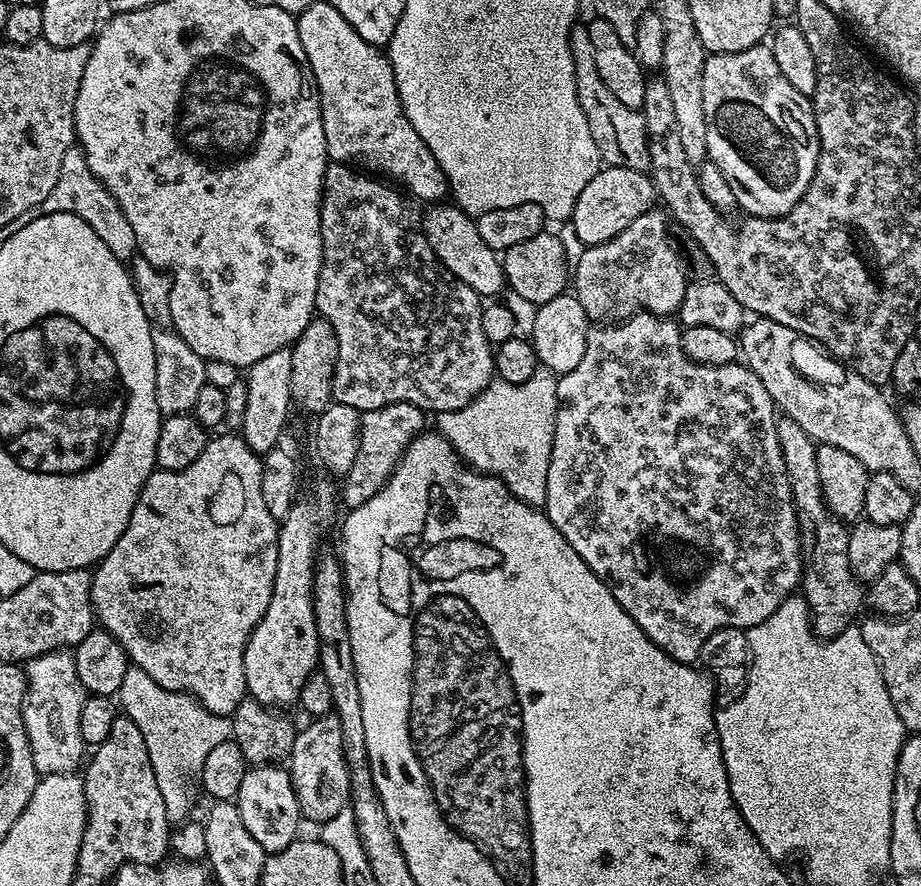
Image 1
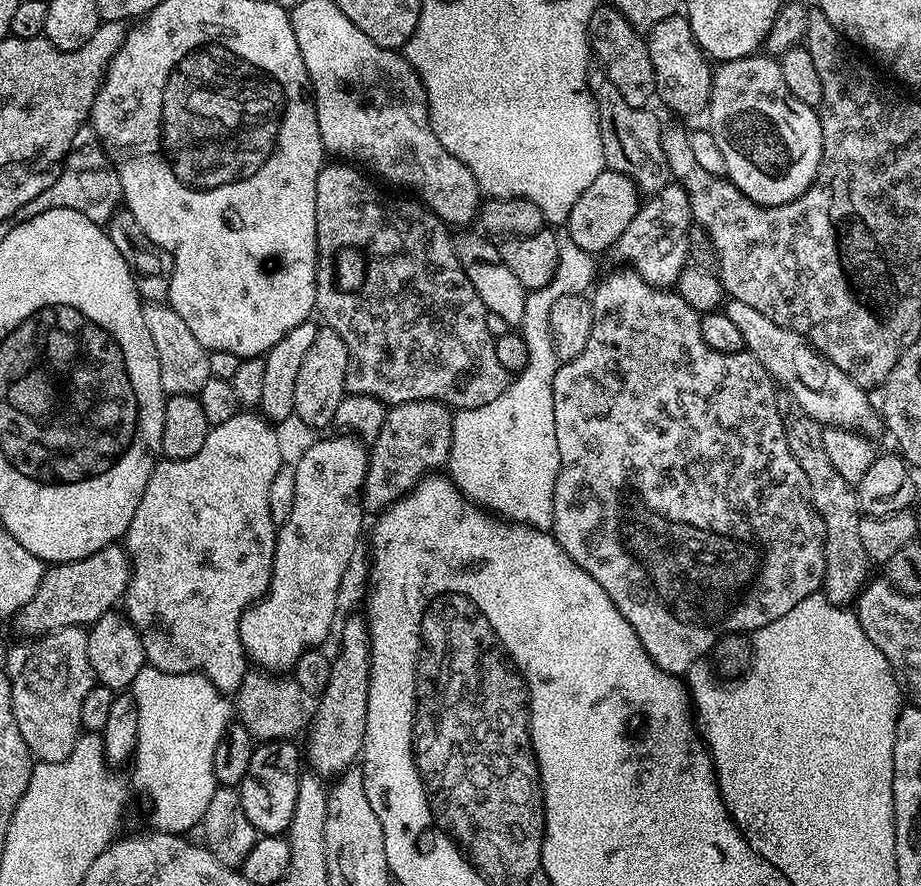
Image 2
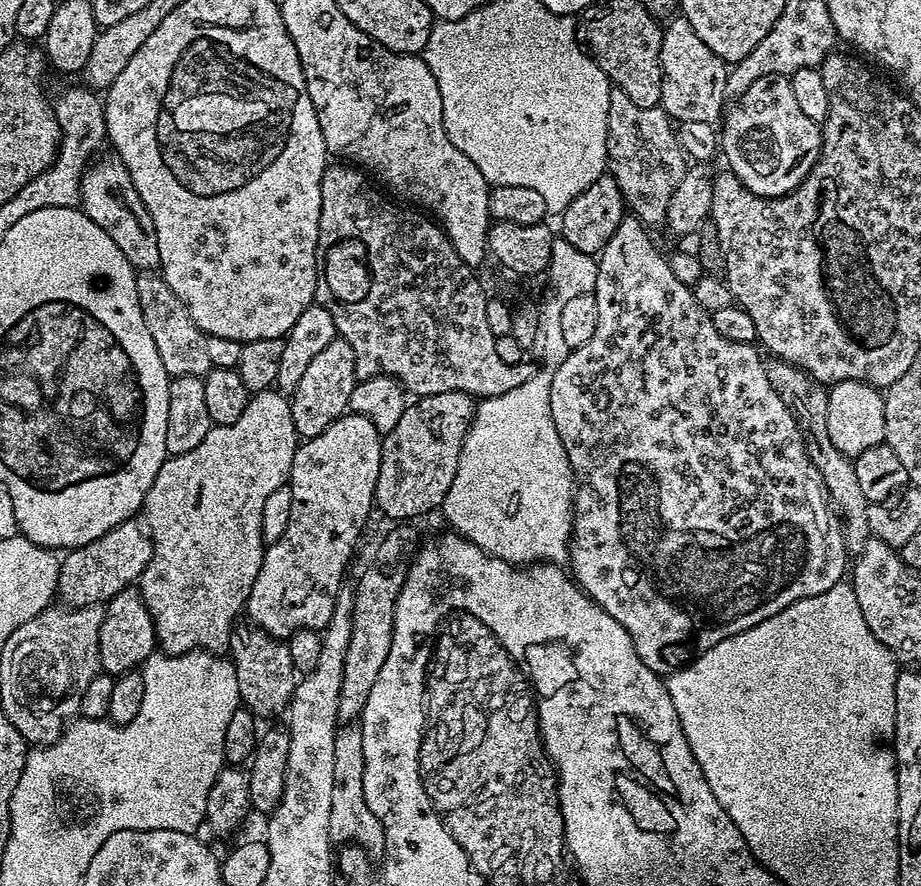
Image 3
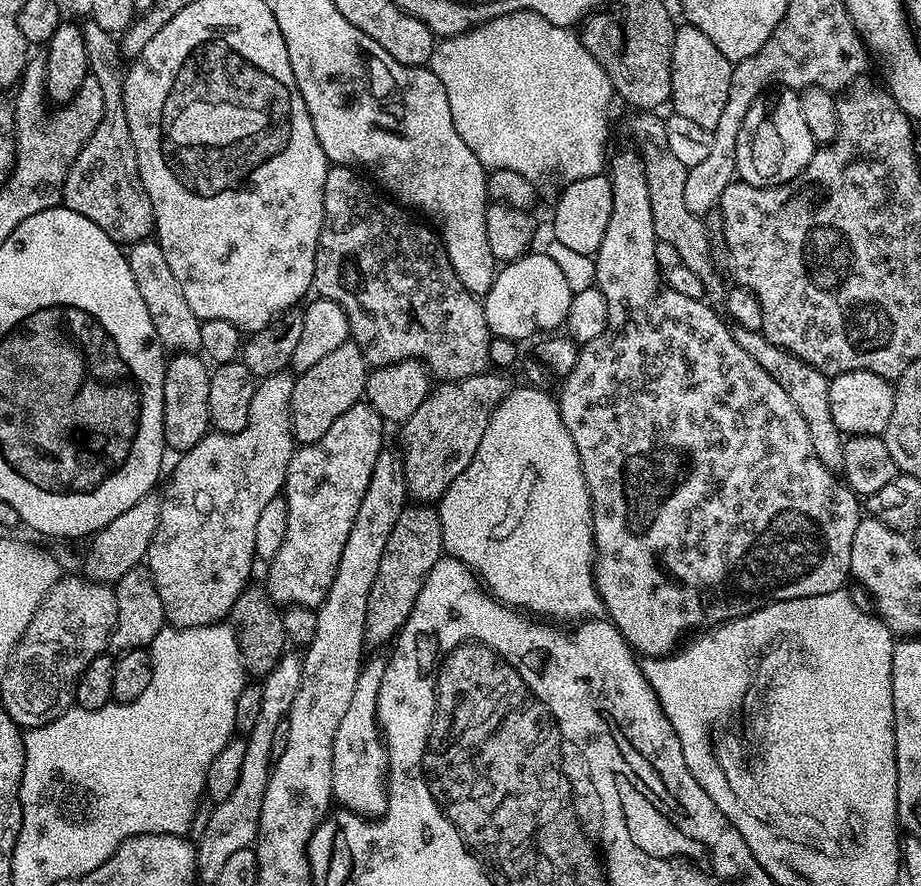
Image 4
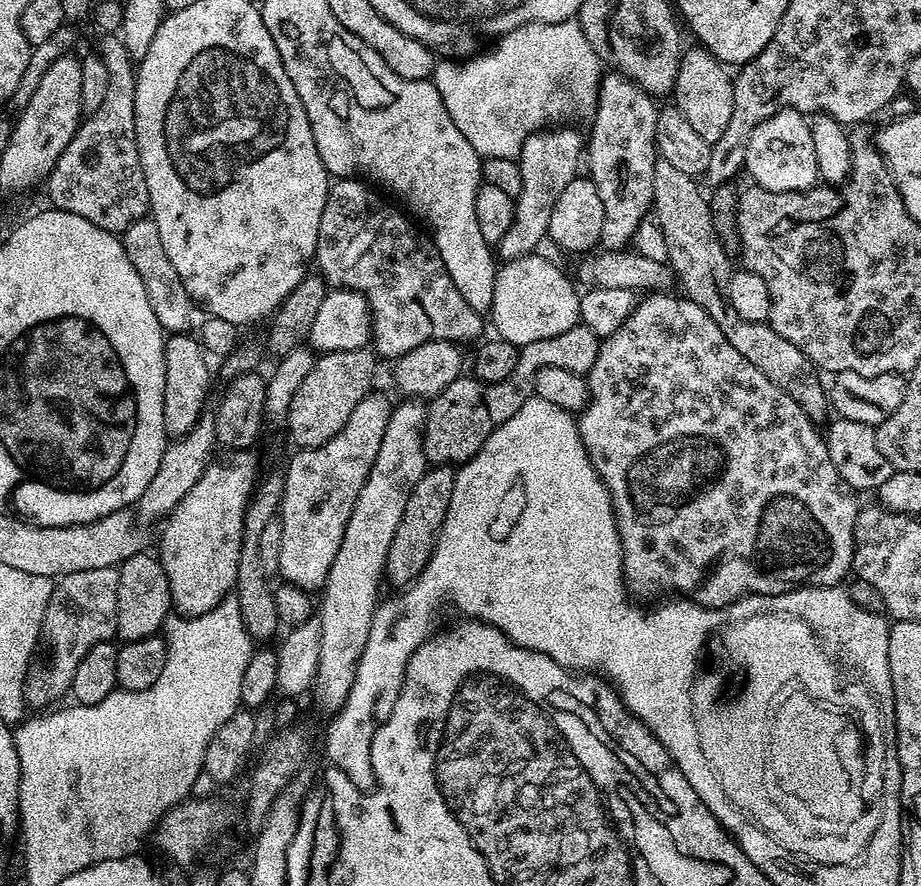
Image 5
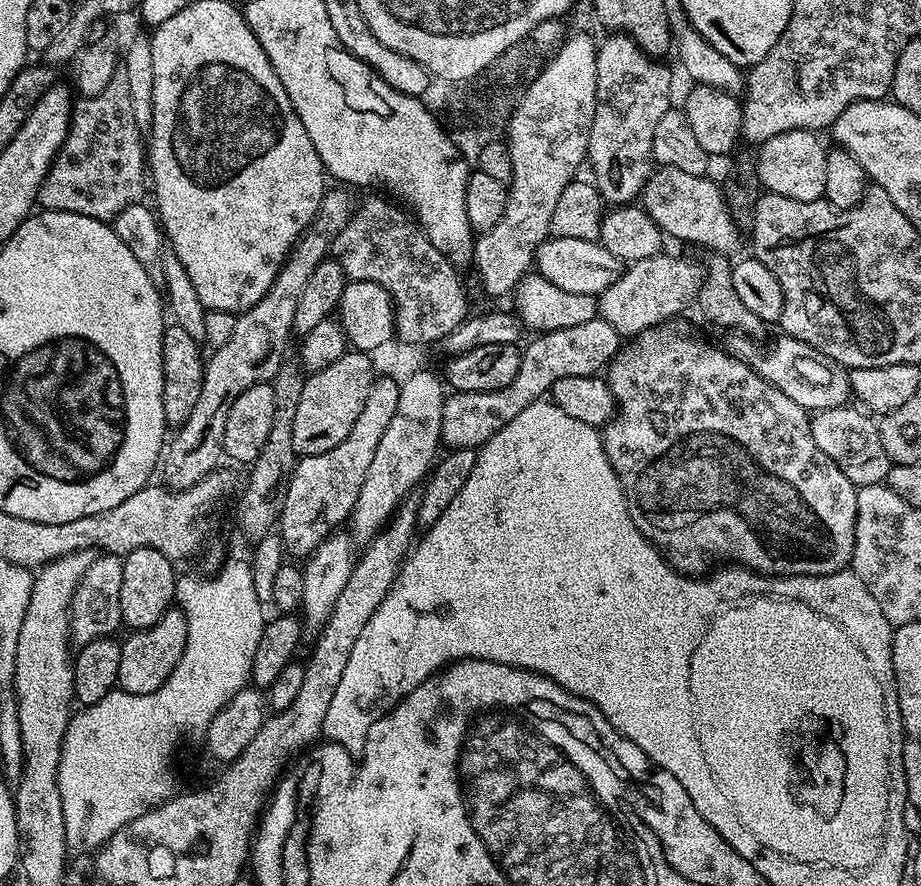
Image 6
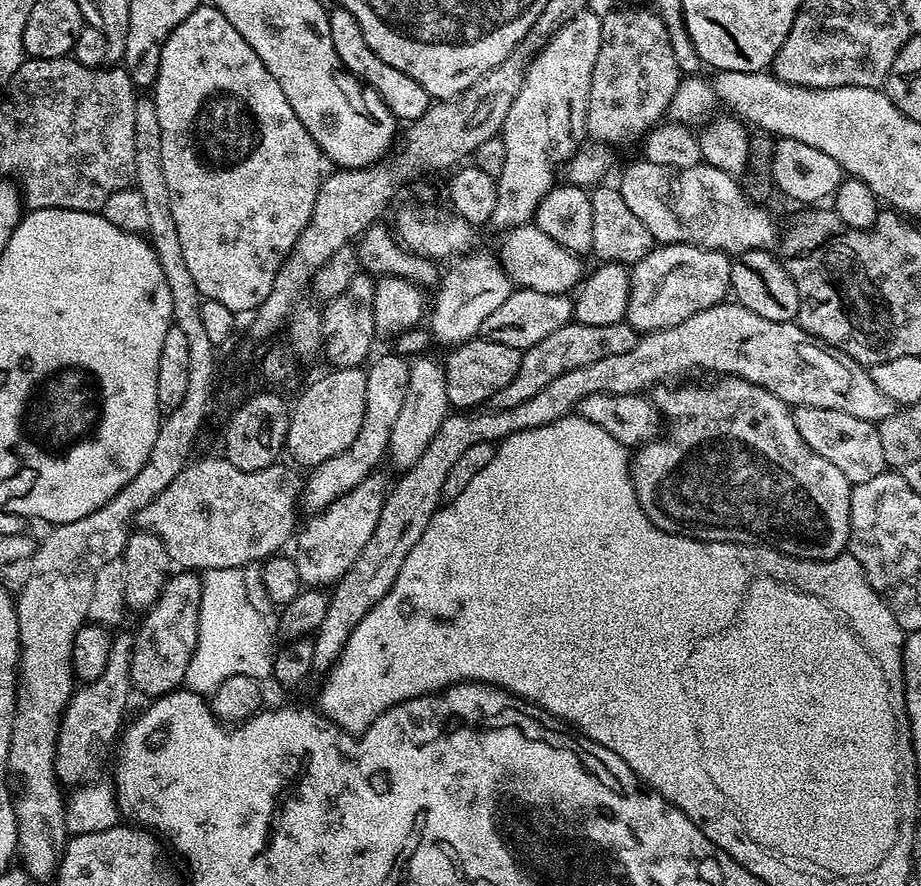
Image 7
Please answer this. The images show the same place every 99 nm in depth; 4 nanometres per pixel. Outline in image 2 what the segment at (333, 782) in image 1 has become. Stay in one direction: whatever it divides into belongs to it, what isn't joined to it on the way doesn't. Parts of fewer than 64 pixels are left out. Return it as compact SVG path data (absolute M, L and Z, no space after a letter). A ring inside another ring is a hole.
M360 615L352 616L344 625L342 624L338 628L338 636L340 632L340 649L337 650L336 656L334 652L331 657L330 682L326 682L323 692L319 693L317 700L320 701L316 704L316 713L313 716L311 713L310 727L306 732L306 737L308 736L306 764L307 767L309 764L312 767L309 769L321 778L335 778L341 772L353 767L364 751L364 739L366 738L366 710L368 709L368 695L370 694L370 662L372 661L368 622L363 615Z

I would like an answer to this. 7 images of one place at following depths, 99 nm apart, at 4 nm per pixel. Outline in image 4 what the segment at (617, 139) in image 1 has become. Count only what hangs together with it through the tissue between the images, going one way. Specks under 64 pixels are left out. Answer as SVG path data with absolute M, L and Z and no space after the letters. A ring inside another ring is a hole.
M640 110L628 120L628 132L632 135L635 151L640 153L640 163L644 170L646 190L650 198L650 214L653 215L657 240L670 242L678 250L682 264L698 276L705 289L712 290L716 284L716 264L712 261L713 241L708 239L703 219L686 206L686 174L688 169L674 158L666 142L664 120L648 110Z

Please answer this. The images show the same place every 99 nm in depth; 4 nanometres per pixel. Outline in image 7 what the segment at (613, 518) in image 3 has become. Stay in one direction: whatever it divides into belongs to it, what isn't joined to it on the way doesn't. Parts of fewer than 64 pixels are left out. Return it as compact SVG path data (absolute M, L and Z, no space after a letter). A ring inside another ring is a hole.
M616 8L602 16L602 46L594 62L594 74L590 78L590 102L586 122L587 135L593 141L615 146L627 140L639 141L652 131L665 117L668 106L678 90L682 73L676 61L676 48L668 37L668 28L656 12L648 8ZM737 376L716 378L713 381L713 384L680 382L675 386L657 386L651 389L650 399L660 412L663 423L666 425L666 431L659 438L653 438L647 444L639 445L630 460L632 485L646 518L650 518L650 522L654 522L654 526L661 528L663 532L673 532L679 536L693 536L695 540L758 544L765 548L773 548L775 552L781 552L784 556L795 556L797 560L829 560L841 555L848 546L849 500L853 486L846 478L846 474L842 474L838 466L833 466L829 460L822 458L822 454L814 454L814 450L810 450L810 446L802 442L802 434L798 434L798 428L794 426L793 409L783 400L757 384L746 382Z

